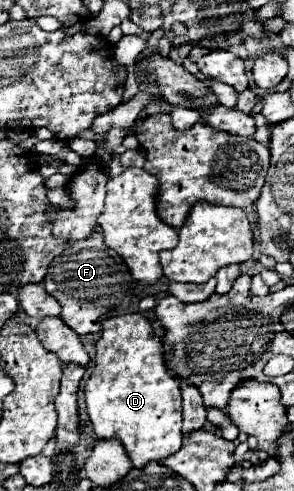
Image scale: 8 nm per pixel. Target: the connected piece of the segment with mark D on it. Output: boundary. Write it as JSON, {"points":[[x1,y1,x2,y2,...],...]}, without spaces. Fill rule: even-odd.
{"points":[[124,314,102,322,102,336,96,342,94,374,86,382,86,408,98,440,116,438,122,442,134,468,144,468,148,462,164,460,182,446,182,396,180,384,164,366,162,340,154,334,150,322,142,314]]}

